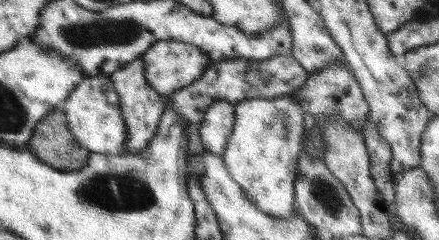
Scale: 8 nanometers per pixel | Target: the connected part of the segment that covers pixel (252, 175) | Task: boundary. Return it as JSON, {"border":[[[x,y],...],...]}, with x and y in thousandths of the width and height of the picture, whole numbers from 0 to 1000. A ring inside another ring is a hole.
{"border":[[[670,383],[620,408],[551,413],[533,433],[533,458],[533,533],[503,642],[524,733],[601,888],[656,904],[677,867],[670,758],[688,629],[692,508],[704,483]]]}

